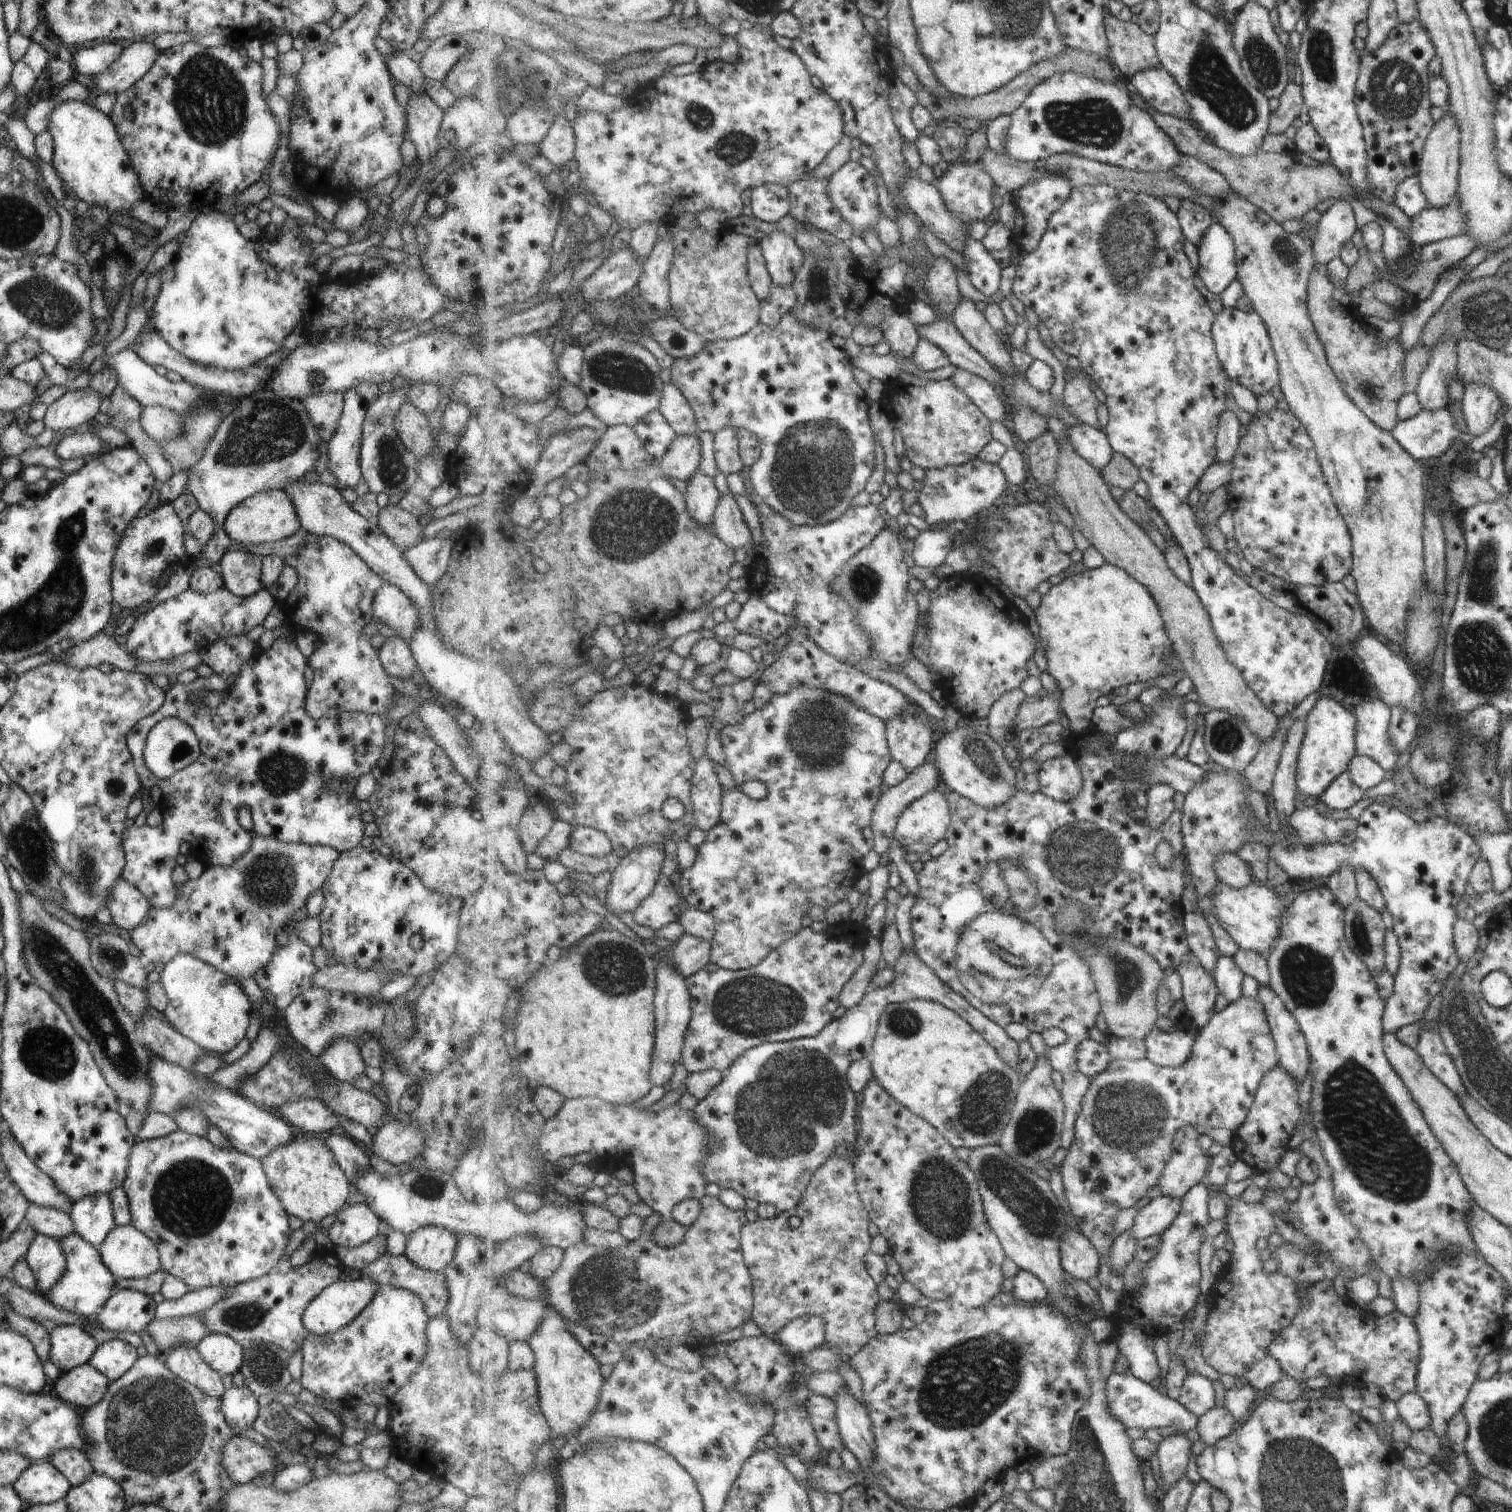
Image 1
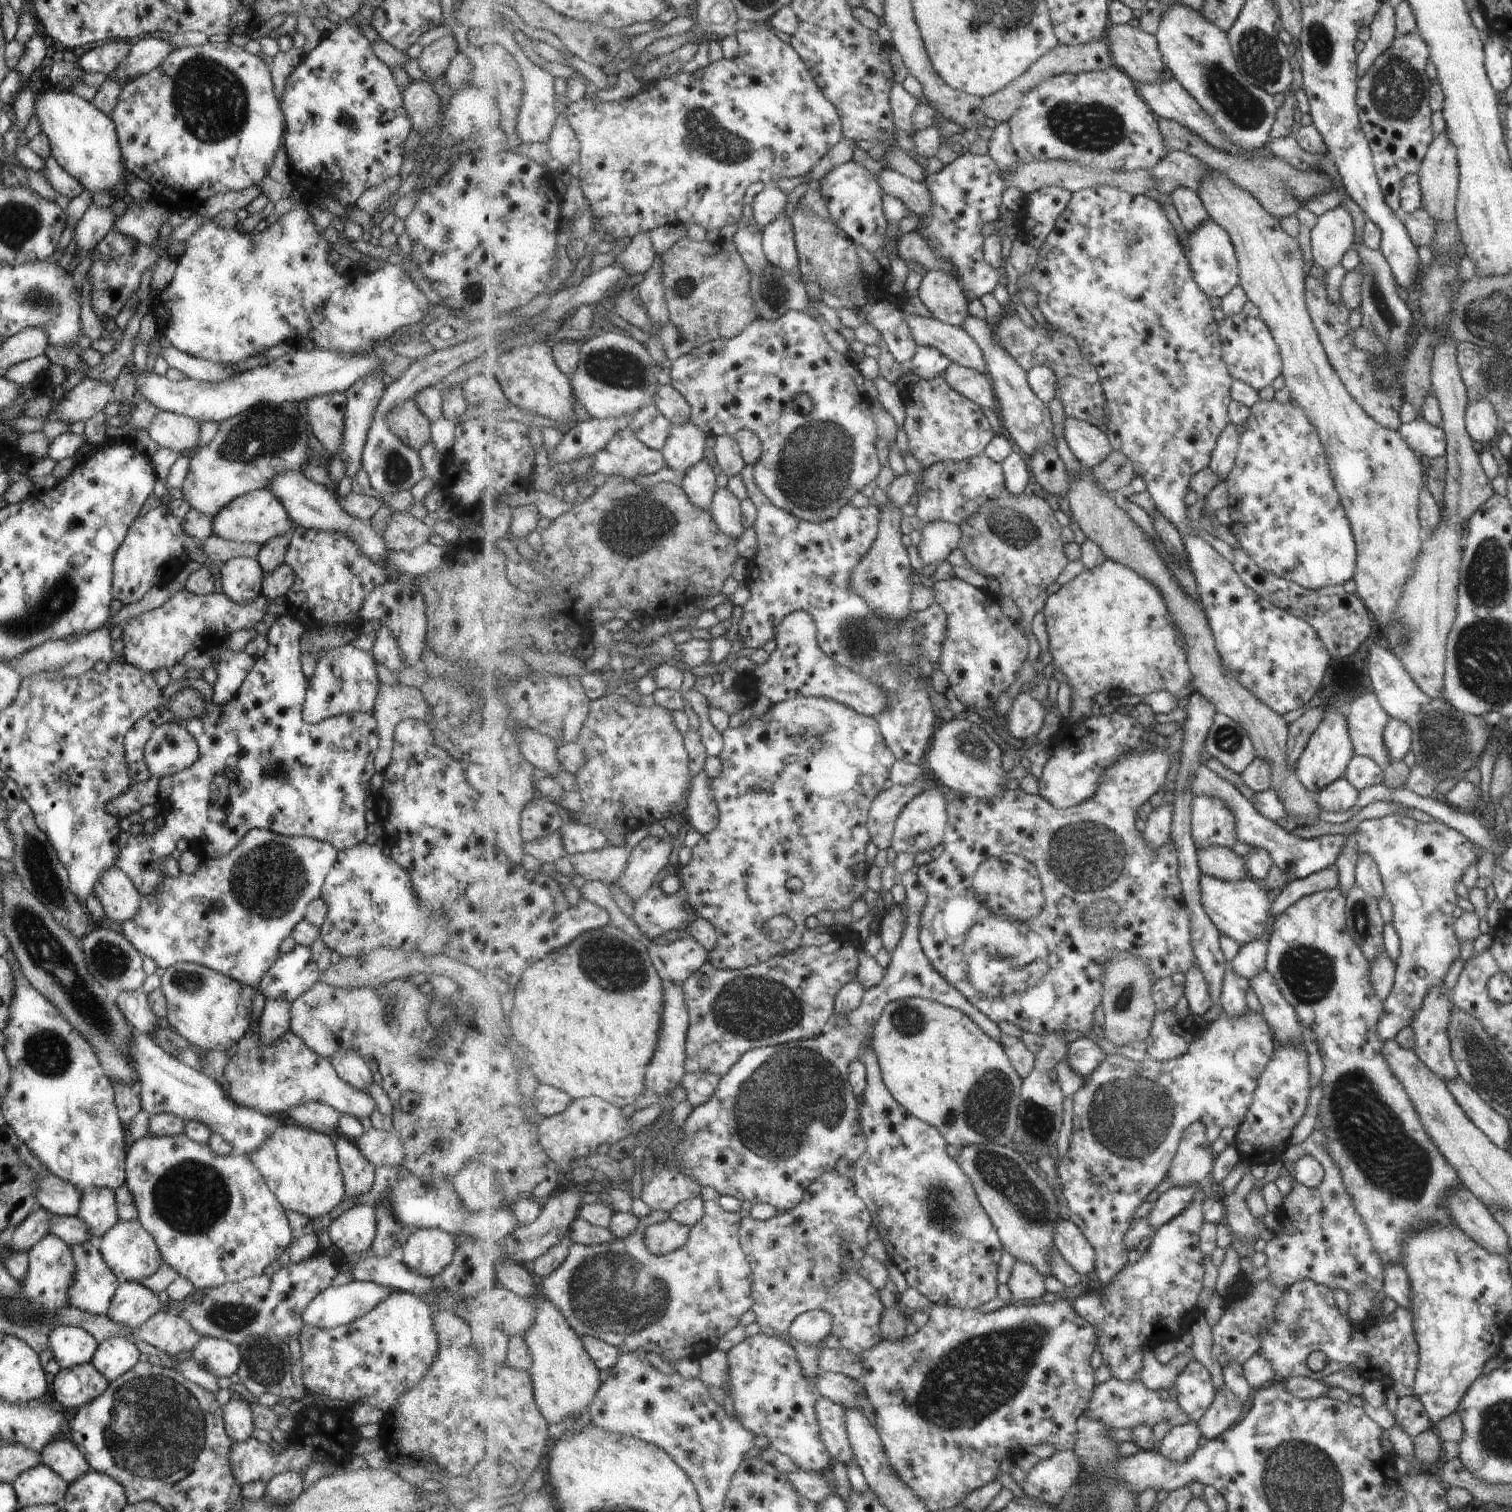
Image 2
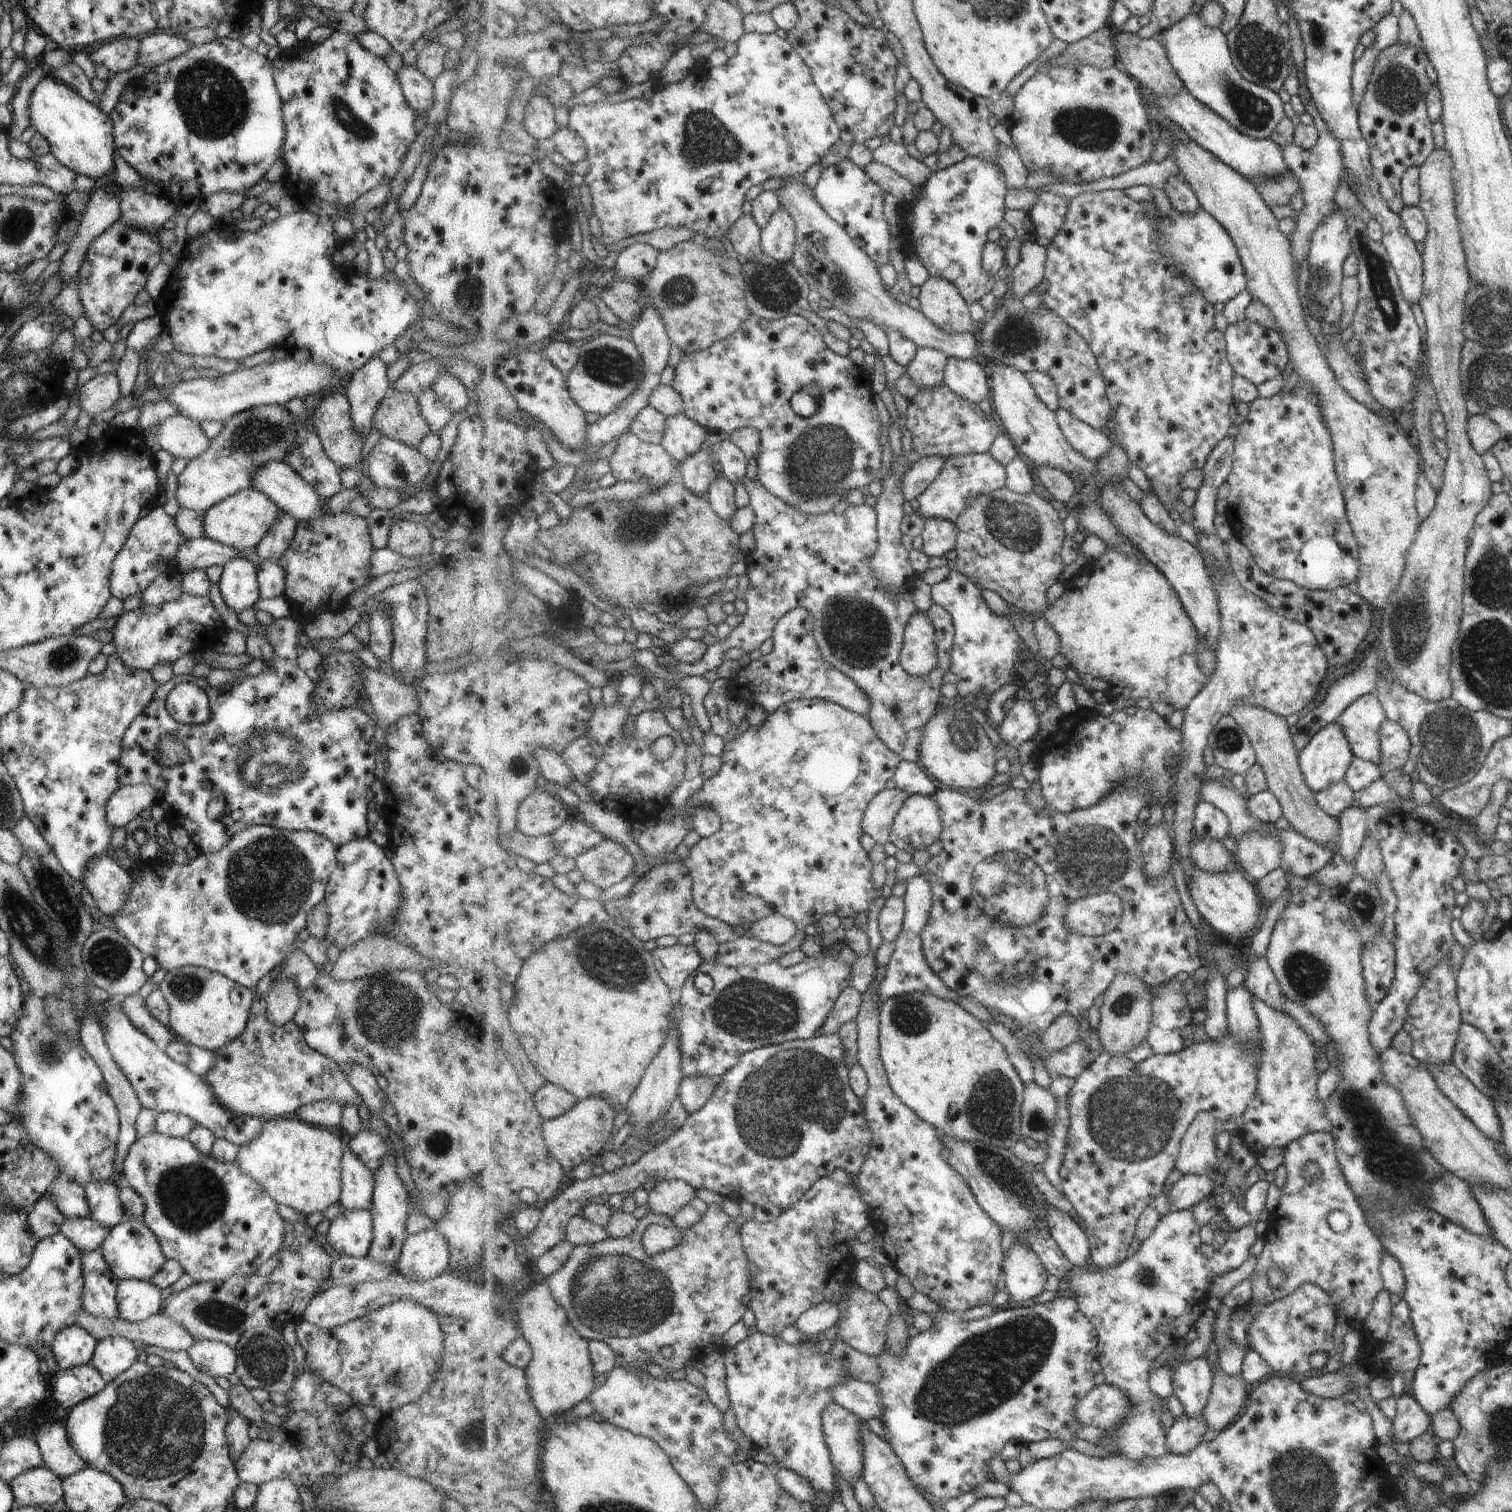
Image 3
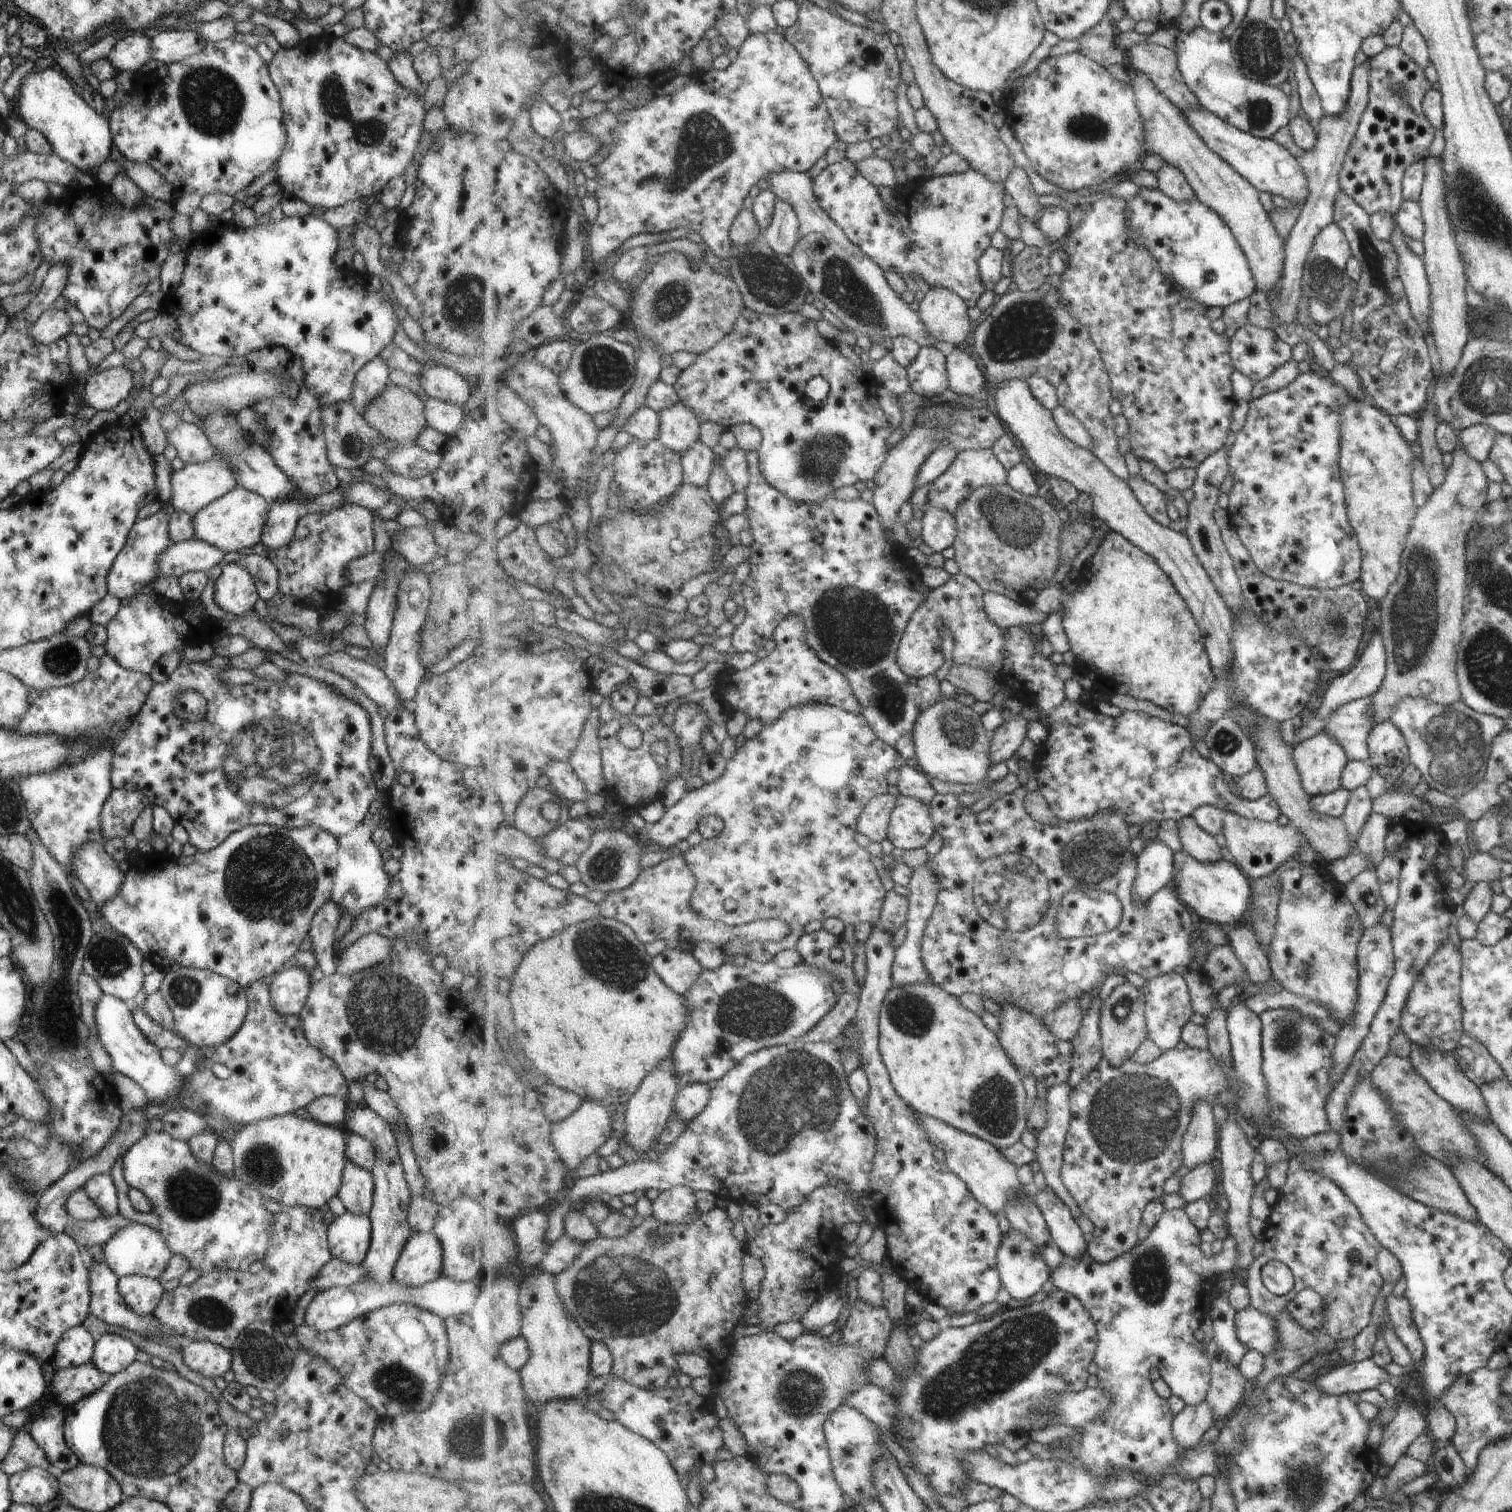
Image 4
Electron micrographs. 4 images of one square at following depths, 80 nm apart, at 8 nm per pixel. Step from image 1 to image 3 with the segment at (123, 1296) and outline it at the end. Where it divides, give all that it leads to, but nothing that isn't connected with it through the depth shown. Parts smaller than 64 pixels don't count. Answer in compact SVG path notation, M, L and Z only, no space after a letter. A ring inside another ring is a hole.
M119 1280L115 1296L118 1319L135 1323L155 1315L162 1302L160 1294L160 1289L148 1281Z

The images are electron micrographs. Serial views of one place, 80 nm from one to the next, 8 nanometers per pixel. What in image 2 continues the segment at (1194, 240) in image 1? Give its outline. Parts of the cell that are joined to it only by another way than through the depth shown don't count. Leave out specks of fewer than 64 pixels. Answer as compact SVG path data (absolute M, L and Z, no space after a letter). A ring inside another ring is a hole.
M1177 187L1170 194L1172 204L1187 231L1192 231L1210 218L1201 197L1190 188Z

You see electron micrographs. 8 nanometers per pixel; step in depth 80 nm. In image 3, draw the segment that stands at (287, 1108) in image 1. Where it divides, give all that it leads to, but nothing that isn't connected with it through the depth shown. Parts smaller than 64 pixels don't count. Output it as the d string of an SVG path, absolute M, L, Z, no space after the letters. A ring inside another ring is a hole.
M321 1099L301 1105L295 1113L307 1124L335 1128L340 1124L342 1108L334 1100Z

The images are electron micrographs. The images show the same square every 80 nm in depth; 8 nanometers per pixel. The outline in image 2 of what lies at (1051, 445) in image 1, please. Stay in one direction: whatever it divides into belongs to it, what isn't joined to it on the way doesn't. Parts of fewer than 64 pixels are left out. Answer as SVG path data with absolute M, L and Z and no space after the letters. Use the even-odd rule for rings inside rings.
M1044 446L1038 453L1031 457L1030 462L1031 472L1033 472L1037 482L1040 486L1051 494L1055 494L1057 497L1068 498L1068 492L1070 491L1070 476L1065 468L1065 462L1059 458L1057 450L1052 446Z

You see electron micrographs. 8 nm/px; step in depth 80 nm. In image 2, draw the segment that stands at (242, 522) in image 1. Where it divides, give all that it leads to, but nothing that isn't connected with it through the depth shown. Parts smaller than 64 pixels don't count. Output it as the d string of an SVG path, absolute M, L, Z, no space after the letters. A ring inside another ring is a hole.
M267 489L249 491L235 497L230 503L222 506L216 515L212 516L212 534L228 541L237 541L238 543L245 541L261 545L267 539L291 530L293 522L287 513L282 502L277 500L275 495L272 495Z

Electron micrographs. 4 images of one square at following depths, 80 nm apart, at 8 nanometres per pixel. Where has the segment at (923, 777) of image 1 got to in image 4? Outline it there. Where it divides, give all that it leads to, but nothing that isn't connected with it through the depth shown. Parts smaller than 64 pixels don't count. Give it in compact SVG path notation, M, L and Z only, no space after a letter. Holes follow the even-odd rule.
M891 794L877 796L859 816L859 833L866 835L871 842L888 839L891 814L897 806L898 797Z

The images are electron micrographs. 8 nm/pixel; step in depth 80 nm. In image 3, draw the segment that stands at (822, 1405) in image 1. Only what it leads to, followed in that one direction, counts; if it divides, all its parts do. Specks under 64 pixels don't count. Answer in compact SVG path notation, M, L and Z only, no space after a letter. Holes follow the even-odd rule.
M833 1402L826 1408L822 1425L836 1472L852 1489L853 1480L863 1480L866 1467L862 1419L843 1405Z

